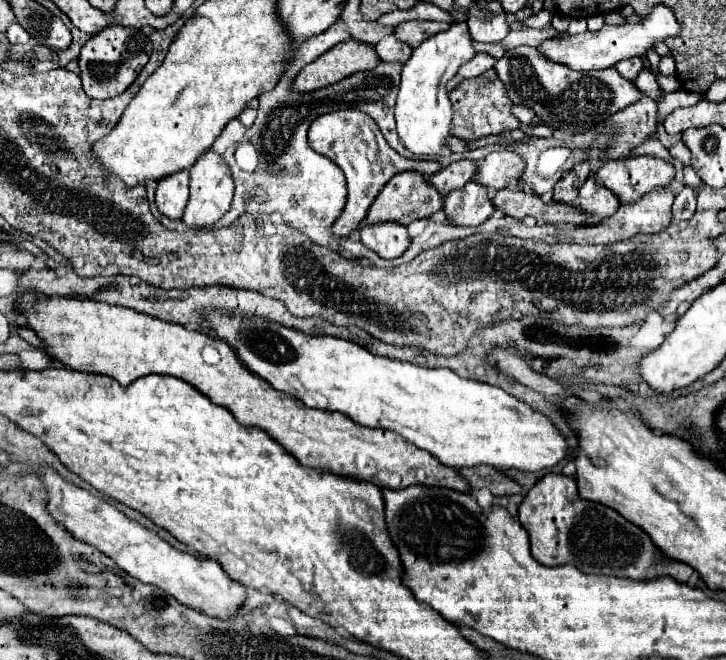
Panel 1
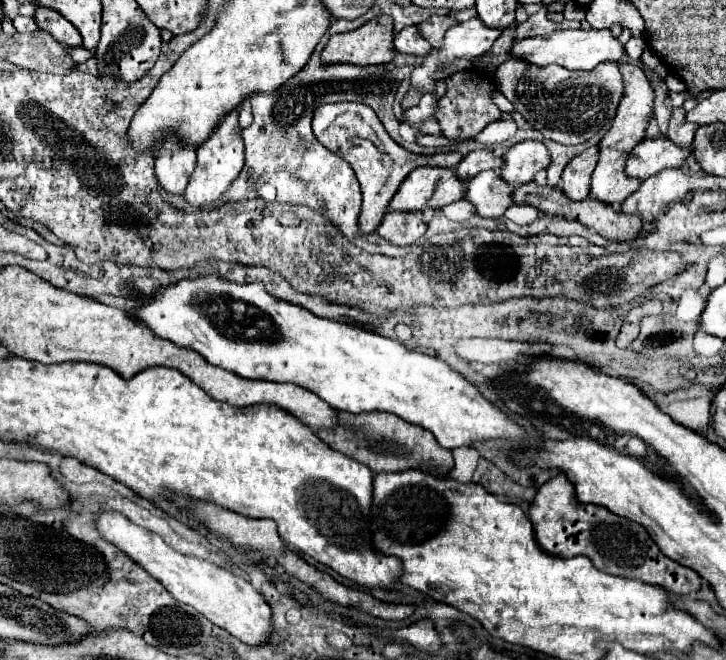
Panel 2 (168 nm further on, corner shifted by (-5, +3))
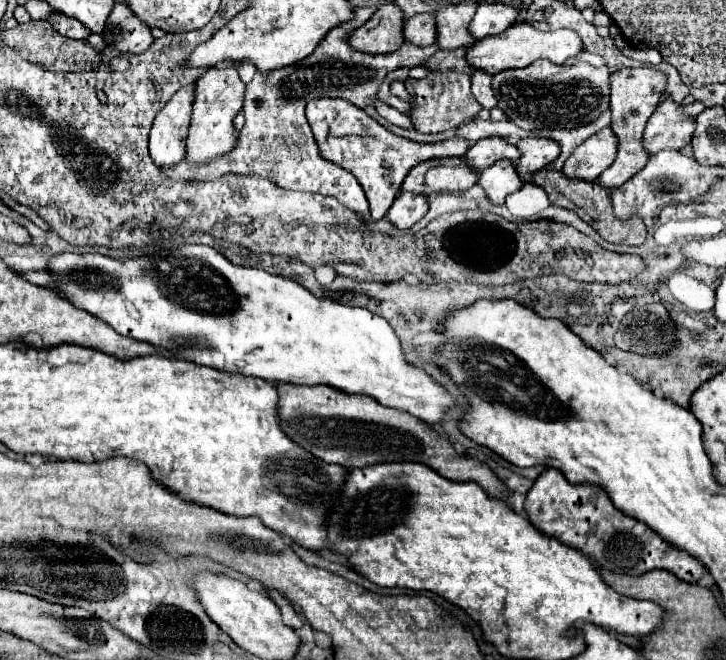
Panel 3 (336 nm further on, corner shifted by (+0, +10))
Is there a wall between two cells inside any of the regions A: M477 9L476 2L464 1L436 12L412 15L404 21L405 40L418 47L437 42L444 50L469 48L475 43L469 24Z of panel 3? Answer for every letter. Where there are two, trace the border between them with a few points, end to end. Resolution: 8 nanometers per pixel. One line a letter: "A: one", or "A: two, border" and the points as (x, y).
A: two, border (434, 12), (436, 27), (436, 41)

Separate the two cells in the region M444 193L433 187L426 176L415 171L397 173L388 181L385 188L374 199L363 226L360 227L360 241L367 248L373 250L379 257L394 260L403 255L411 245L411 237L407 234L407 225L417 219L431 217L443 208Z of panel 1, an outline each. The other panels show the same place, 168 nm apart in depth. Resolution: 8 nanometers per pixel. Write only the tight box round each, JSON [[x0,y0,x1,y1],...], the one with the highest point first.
[[363,171,444,225],[359,221,412,260]]

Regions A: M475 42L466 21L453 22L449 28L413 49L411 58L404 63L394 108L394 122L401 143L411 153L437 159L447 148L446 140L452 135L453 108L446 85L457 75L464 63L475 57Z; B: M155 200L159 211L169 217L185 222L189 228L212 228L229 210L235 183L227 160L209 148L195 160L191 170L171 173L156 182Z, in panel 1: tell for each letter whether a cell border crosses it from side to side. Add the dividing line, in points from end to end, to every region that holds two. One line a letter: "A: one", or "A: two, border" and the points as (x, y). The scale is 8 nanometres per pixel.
A: one
B: two, border (189, 170), (188, 199), (182, 212), (182, 218)

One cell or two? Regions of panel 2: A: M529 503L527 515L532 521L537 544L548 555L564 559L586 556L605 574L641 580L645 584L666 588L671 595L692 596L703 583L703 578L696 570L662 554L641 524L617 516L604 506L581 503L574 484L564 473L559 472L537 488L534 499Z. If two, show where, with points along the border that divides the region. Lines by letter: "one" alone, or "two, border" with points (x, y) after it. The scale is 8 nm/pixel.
A: one

